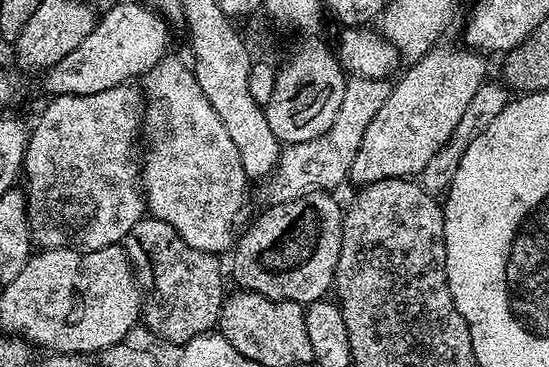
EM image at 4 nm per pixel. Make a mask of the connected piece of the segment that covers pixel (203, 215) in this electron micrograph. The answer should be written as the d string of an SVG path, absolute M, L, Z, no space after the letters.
M169 54L158 61L153 68L148 69L142 80L142 88L147 96L142 128L146 140L148 136L148 153L142 159L140 169L144 202L147 211L155 219L178 230L186 246L213 254L227 253L238 239L236 224L245 223L244 207L248 204L250 181L230 133L226 131L226 126L222 126L222 118L214 112L214 106L210 106L206 94L202 94L195 71L189 65L187 68L182 61L175 60L174 56Z

